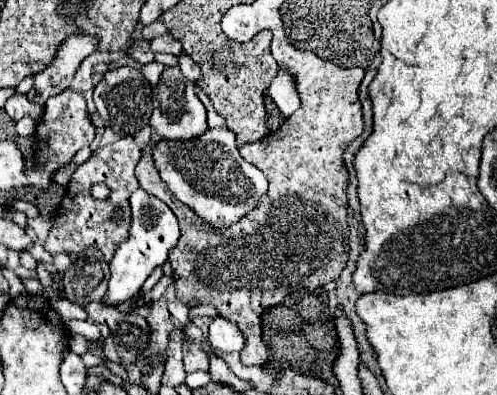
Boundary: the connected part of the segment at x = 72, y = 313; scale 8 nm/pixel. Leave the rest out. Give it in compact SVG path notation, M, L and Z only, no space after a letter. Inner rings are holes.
M68 299L51 301L50 305L64 324L71 319L86 320L87 318L83 307L77 303L70 302Z

